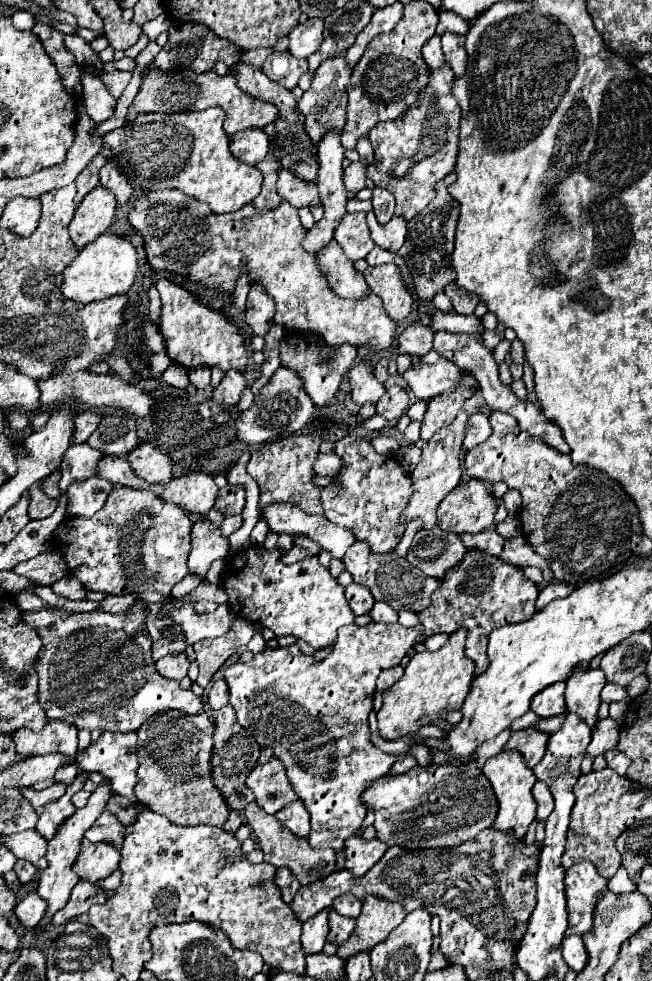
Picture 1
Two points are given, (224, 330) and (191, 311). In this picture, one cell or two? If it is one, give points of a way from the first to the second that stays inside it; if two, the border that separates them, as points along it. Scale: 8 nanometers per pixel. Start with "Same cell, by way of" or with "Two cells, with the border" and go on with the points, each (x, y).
Same cell, by way of (214, 319)

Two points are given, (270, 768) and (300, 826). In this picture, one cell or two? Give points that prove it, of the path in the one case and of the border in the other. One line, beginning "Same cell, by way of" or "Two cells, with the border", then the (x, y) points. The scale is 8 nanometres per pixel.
Two cells, with the border (275, 815), (276, 813), (278, 813), (278, 811), (281, 811), (284, 807), (286, 807), (286, 805), (292, 804), (294, 801), (299, 800)

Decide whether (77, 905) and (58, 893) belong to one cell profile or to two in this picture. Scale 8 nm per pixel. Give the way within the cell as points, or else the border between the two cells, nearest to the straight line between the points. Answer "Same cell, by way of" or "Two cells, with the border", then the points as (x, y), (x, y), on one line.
Two cells, with the border (52, 924), (54, 915), (66, 906), (79, 880)

